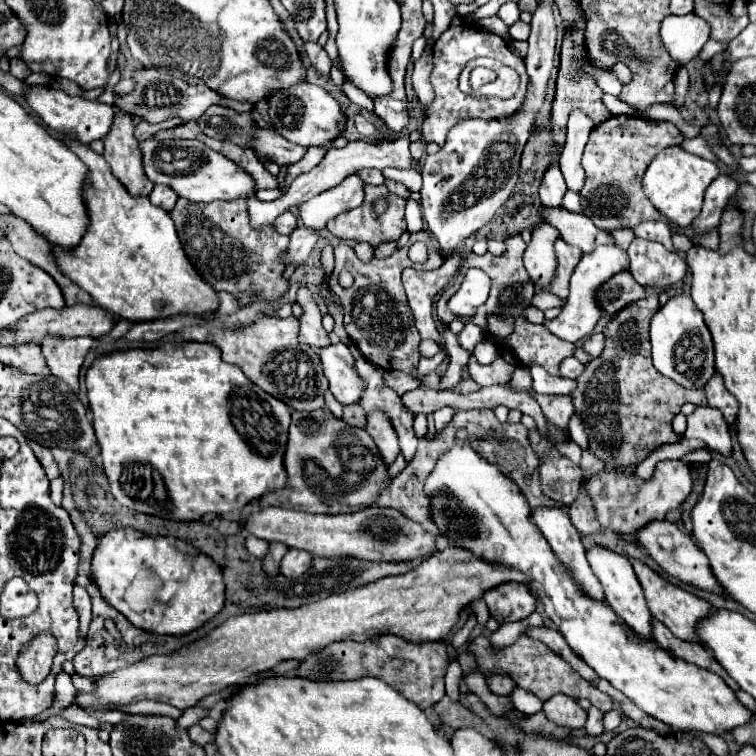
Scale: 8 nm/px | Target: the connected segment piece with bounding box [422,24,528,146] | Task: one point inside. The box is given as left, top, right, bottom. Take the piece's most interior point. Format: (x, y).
(457, 45)

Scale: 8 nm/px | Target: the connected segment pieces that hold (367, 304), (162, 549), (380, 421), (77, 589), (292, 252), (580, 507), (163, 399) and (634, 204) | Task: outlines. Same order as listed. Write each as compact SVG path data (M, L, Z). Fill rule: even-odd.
M424 230L420 234L409 236L406 246L396 250L392 256L388 256L384 260L374 258L370 262L362 262L346 242L336 244L334 254L336 254L336 266L334 266L334 272L330 276L328 286L340 298L340 302L346 310L344 328L346 328L350 340L364 354L364 358L368 362L372 362L374 366L378 366L382 370L400 370L400 372L406 372L406 374L414 374L416 368L418 368L418 360L420 360L420 352L418 352L420 334L418 334L418 330L412 322L412 310L406 302L404 286L400 282L400 274L406 266L414 266L416 270L436 270L436 268L440 268L444 264L444 256L440 254L436 240L430 236L430 232ZM420 240L428 244L430 258L428 258L426 264L412 264L412 260L408 258L408 250L413 242ZM342 270L348 270L354 276L352 288L340 288L338 274Z
M134 528L112 530L100 538L92 558L92 574L108 604L136 628L154 634L184 636L198 630L222 610L226 600L222 572L212 558L198 554L198 562L194 562L174 548L172 538L146 536ZM130 602L144 608L134 610Z
M372 412L372 414L368 414L366 432L368 432L368 434L372 436L372 440L376 442L384 466L390 468L392 462L396 460L396 456L400 454L398 438L396 438L396 432L392 430L392 424L388 422L388 418L384 418L384 414Z
M78 584L74 586L74 608L80 614L80 632L86 634L88 632L88 622L92 618L92 612L90 612L90 596Z
M298 226L290 234L290 248L288 248L288 254L284 254L286 264L296 262L298 266L302 266L308 260L312 248L316 246L318 238L320 238L320 232L318 230L310 230L306 226Z
M586 490L578 492L578 498L568 508L568 514L570 514L570 520L572 520L572 524L576 526L576 530L580 534L596 534L596 532L604 530L602 524L596 520L594 504L592 504L592 500L590 500Z
M188 342L188 344L166 344L162 348L154 350L126 350L126 352L114 352L108 356L100 356L86 374L86 388L88 388L88 400L90 410L94 416L94 432L96 440L102 448L102 468L110 482L112 496L126 508L140 512L140 514L152 514L164 520L176 520L176 522L194 522L202 520L206 514L212 514L216 518L240 512L248 502L262 498L266 492L278 490L286 486L288 474L284 468L284 452L288 442L288 428L290 428L290 408L276 400L274 396L268 396L262 388L252 384L238 366L232 366L220 358L220 348L208 342Z
M612 116L610 120L600 122L598 126L594 126L594 130L590 134L590 140L588 140L586 148L584 148L584 152L586 152L586 184L584 184L582 192L580 192L586 216L598 228L608 230L608 232L610 230L618 230L618 228L634 228L634 226L638 226L640 222L646 222L646 220L660 220L660 222L672 226L668 222L668 218L664 214L660 214L652 206L650 200L646 202L646 196L644 196L644 190L642 190L642 176L644 176L648 164L652 162L652 158L660 150L664 150L668 146L682 144L682 142L684 142L682 132L670 122L652 124L652 122L636 118L636 116Z

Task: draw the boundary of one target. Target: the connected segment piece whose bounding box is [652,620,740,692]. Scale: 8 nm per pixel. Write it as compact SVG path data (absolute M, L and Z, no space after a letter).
M654 620L652 624L652 630L654 630L654 638L658 642L660 648L664 648L666 652L670 652L672 656L676 658L682 658L686 662L692 662L708 672L714 672L718 674L734 692L740 690L740 686L726 674L726 670L718 664L718 660L714 658L714 654L708 650L708 648L702 648L700 644L692 644L692 642L684 642L680 638L676 638L664 624L660 624L658 620Z

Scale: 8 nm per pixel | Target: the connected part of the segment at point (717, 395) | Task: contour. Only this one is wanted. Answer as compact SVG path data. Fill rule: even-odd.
M714 374L714 378L708 382L706 386L706 396L708 396L708 406L716 408L724 414L726 422L730 426L734 426L736 422L736 414L738 414L738 402L736 398L724 388L724 382L720 378L720 374Z

